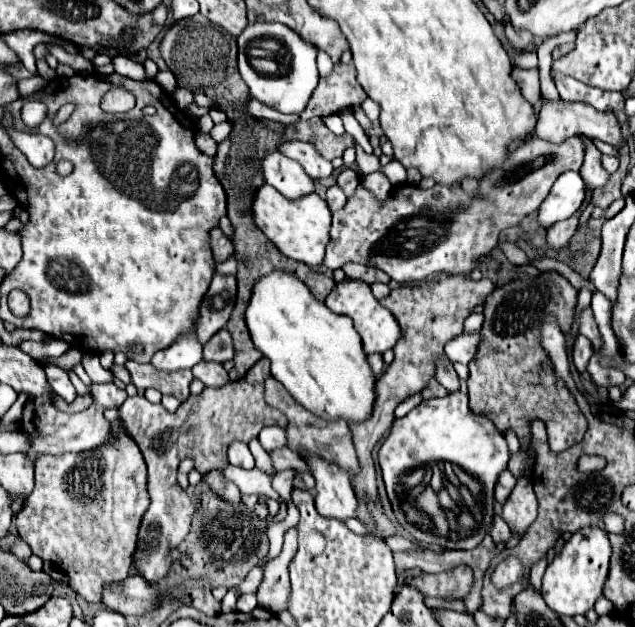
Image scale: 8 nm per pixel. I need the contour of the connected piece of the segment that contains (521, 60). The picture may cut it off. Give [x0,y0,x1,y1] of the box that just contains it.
[513,52,538,69]

